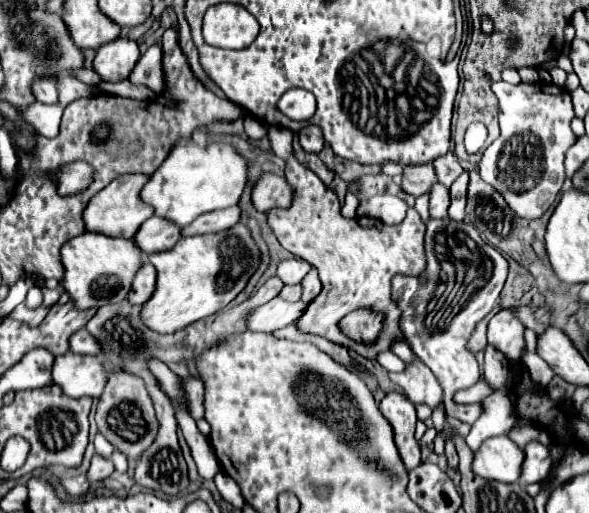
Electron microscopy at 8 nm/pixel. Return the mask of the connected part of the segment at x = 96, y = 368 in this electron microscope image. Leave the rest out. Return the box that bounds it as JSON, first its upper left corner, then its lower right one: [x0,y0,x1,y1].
[52,353,104,397]

